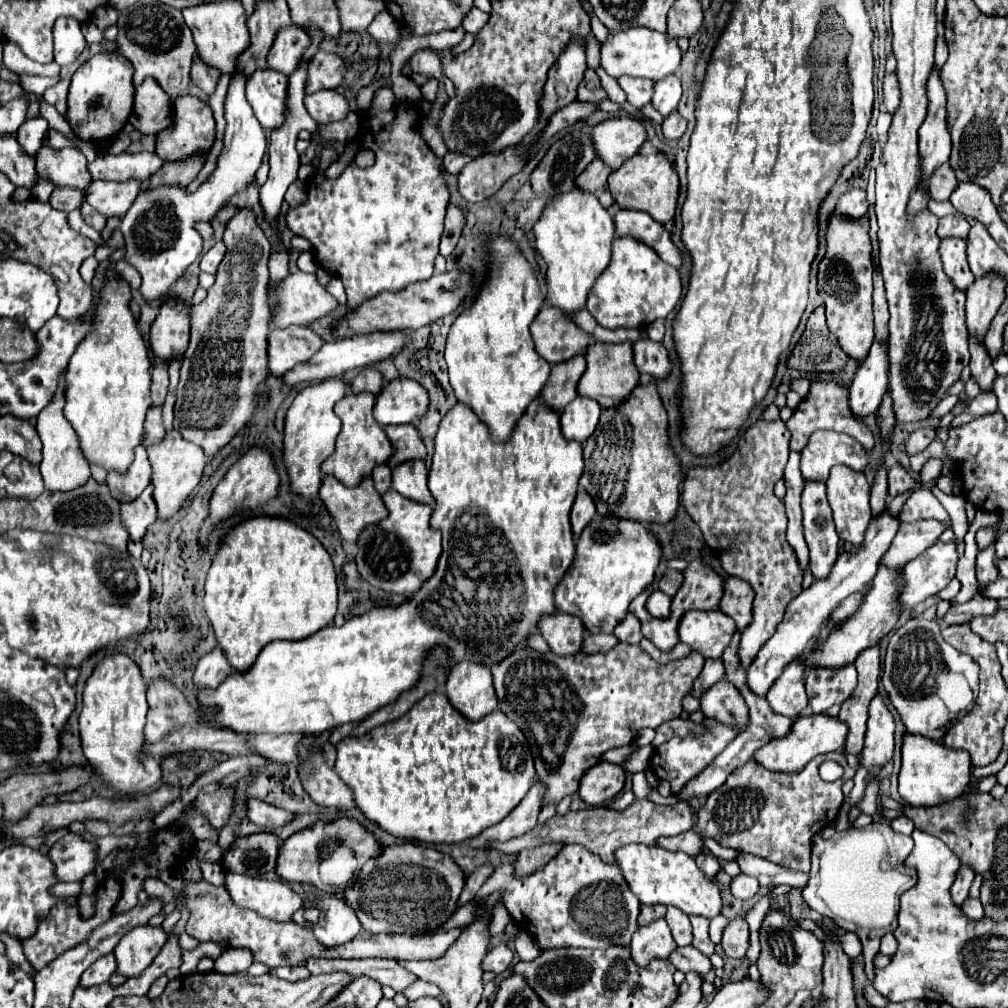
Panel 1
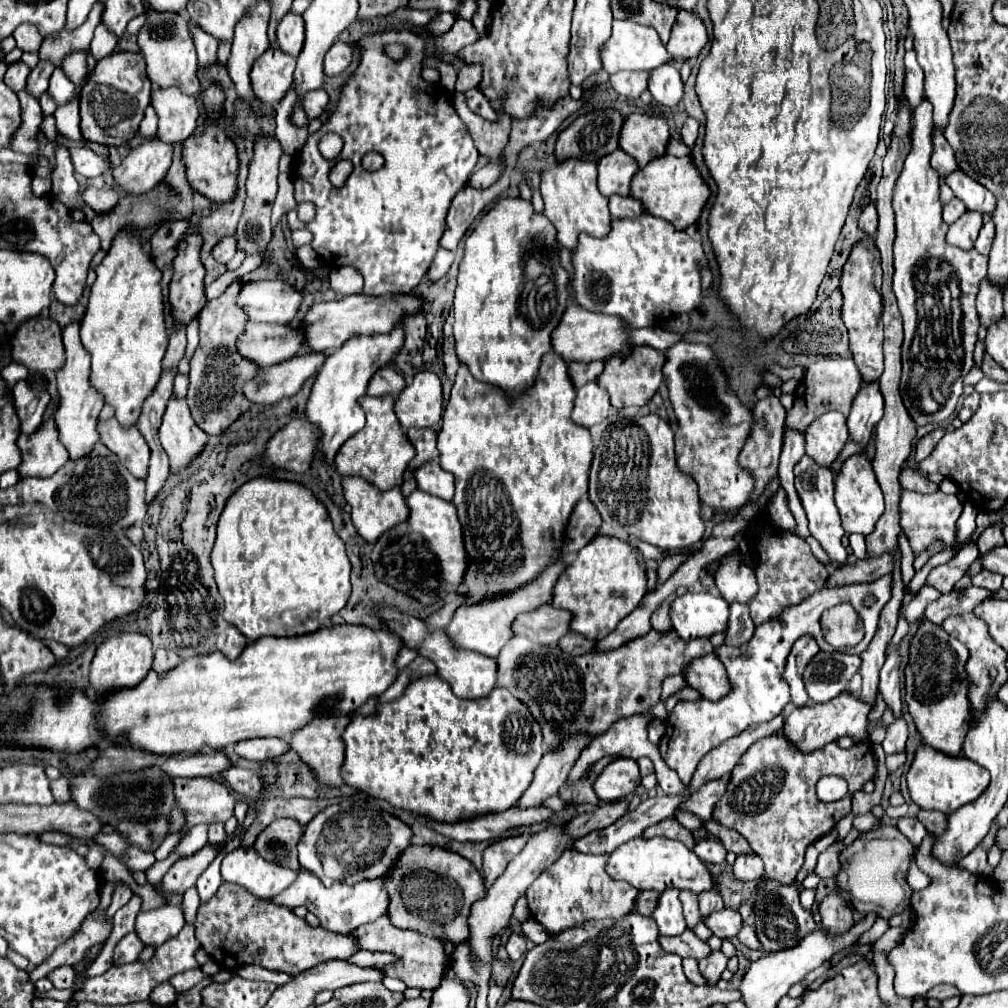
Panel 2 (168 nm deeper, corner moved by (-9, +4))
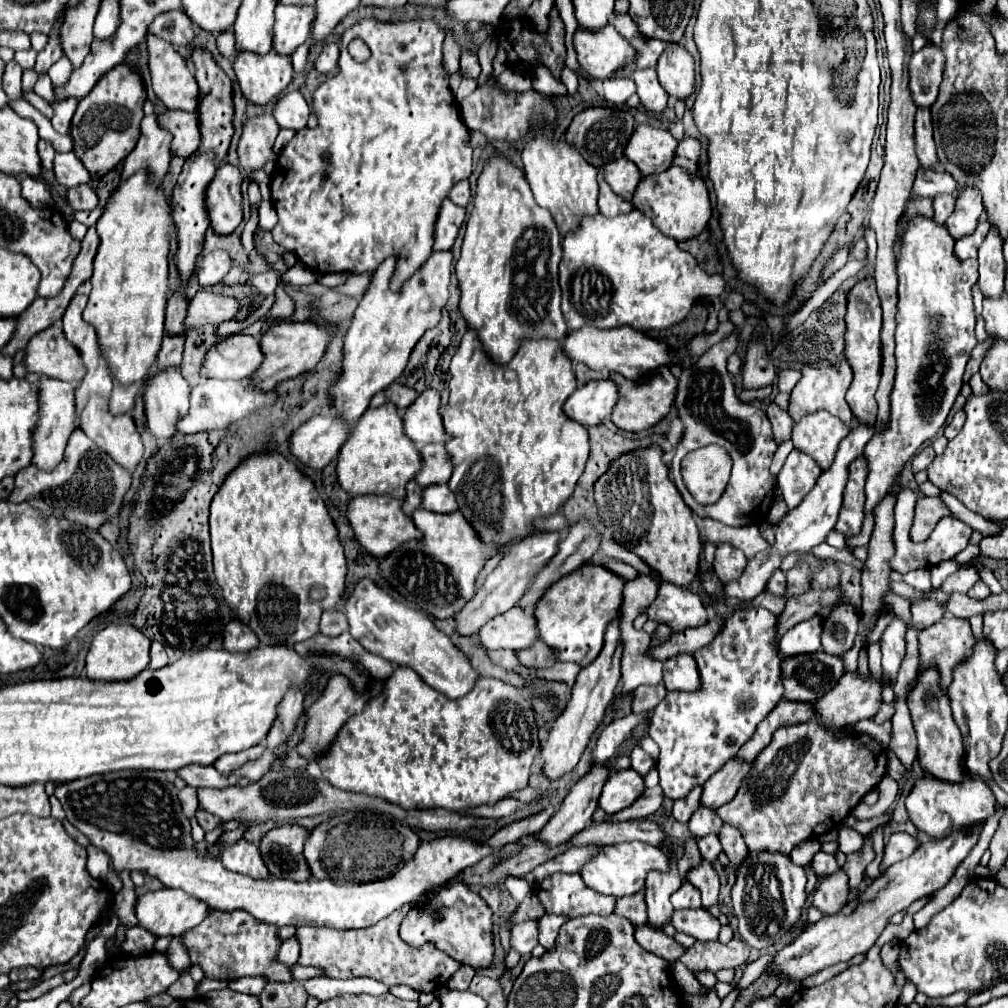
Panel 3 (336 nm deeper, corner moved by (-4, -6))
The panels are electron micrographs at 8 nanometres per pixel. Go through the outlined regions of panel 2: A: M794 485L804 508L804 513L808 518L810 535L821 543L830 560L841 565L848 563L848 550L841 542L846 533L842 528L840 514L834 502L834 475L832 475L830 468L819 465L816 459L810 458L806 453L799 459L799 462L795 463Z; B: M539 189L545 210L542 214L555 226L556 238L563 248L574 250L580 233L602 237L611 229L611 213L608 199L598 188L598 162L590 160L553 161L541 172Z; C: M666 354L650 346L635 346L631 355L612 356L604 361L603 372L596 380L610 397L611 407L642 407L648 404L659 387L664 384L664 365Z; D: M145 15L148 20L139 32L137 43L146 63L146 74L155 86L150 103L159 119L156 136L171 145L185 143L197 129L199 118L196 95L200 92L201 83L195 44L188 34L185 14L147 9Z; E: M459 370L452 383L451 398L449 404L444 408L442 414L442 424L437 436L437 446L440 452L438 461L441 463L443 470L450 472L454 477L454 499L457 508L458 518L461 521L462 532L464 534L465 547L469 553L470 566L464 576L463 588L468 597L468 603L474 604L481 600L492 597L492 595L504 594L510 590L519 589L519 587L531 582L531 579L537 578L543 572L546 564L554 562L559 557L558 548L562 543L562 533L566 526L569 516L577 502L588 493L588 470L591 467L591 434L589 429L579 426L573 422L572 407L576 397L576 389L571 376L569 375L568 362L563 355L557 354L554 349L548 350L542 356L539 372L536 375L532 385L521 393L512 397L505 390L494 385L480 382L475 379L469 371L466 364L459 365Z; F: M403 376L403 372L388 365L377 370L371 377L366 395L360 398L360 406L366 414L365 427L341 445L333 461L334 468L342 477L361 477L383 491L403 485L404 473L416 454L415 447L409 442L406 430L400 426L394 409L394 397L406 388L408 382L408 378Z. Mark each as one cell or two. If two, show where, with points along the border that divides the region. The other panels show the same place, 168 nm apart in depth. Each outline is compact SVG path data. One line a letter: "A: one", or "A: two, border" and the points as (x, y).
A: one
B: one
C: one
D: two, border (154, 87), (176, 86), (187, 95), (195, 97)
E: one
F: two, border (366, 395), (388, 393), (394, 396)

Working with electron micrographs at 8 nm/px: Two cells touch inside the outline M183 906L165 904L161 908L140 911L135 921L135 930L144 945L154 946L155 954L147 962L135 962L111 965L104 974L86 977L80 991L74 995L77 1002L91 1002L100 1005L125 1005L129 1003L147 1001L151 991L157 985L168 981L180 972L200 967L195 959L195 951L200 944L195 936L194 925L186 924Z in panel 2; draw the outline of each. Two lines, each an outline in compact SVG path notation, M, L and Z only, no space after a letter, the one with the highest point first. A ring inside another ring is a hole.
M165 904L161 908L140 911L135 921L135 930L144 945L159 947L168 938L179 934L185 926L183 906Z
M187 923L179 931L179 934L173 936L173 938L168 938L161 946L156 947L155 954L147 962L140 962L138 959L135 962L114 964L104 974L86 977L83 987L74 995L74 1000L100 1005L125 1005L147 1001L151 995L151 991L157 985L168 981L176 974L180 974L180 972L183 973L191 968L196 969L200 967L195 959L195 951L199 946L199 941L195 936L194 925Z

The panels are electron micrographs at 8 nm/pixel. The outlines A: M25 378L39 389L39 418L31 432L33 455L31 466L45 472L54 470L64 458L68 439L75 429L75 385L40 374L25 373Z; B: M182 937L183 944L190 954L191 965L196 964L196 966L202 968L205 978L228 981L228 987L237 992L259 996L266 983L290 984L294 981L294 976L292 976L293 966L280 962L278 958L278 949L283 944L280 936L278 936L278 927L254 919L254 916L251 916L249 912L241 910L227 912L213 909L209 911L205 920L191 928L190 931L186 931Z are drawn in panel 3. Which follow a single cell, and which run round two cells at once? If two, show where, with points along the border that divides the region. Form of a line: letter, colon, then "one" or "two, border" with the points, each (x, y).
A: one
B: two, border (228, 981), (245, 976), (261, 976), (267, 982)

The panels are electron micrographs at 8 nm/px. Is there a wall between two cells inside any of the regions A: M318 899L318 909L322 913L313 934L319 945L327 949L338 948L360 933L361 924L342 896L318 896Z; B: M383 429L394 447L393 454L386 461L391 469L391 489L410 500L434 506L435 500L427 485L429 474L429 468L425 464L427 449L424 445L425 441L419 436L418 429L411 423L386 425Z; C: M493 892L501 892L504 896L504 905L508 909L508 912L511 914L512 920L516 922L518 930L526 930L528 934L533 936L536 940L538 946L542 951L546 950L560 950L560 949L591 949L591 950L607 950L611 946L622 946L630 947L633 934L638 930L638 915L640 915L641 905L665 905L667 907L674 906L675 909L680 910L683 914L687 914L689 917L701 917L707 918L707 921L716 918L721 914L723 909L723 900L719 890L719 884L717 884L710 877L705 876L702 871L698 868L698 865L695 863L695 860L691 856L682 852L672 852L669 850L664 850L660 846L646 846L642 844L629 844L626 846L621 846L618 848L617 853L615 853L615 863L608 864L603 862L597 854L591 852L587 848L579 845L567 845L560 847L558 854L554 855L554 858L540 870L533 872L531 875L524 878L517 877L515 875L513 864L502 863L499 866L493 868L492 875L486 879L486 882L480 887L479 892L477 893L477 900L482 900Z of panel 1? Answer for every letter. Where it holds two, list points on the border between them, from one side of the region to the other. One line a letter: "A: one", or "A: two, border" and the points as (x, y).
A: one
B: two, border (424, 460), (420, 458), (407, 459), (397, 463), (391, 469)
C: two, border (615, 862), (630, 891), (641, 904)

